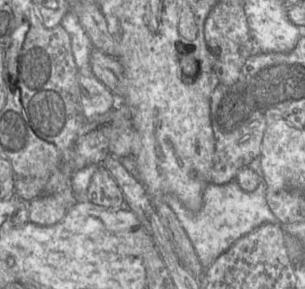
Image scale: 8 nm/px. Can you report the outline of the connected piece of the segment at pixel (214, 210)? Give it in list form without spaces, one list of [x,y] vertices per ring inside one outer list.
[[[262,177],[253,192],[243,191],[235,180],[223,185],[208,184],[203,192],[202,208],[196,213],[185,208],[173,195],[164,196],[163,200],[176,214],[194,246],[199,261],[206,269],[237,240],[262,224],[279,224],[267,204],[266,190],[267,185]]]

